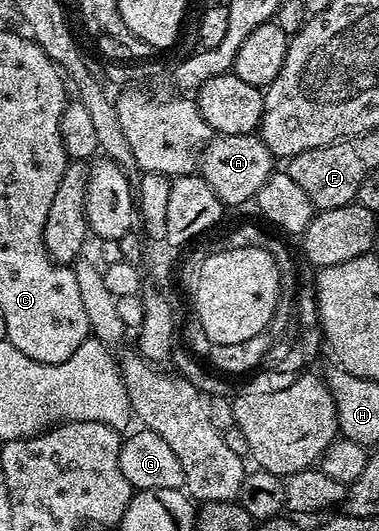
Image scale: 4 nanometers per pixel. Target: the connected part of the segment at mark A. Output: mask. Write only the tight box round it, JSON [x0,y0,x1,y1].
[198,134,274,208]

